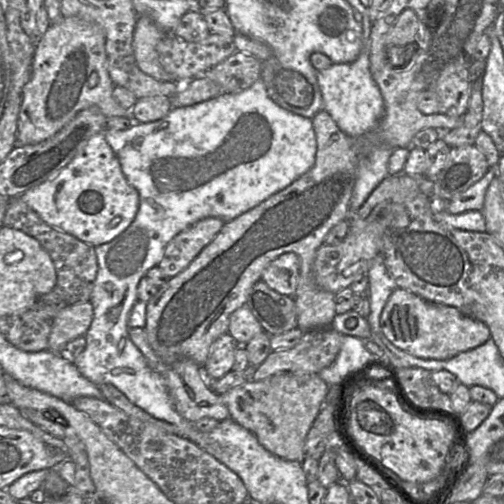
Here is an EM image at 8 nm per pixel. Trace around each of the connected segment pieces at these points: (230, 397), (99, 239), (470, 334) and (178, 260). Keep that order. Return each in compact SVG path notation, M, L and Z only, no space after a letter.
M280 372L265 380L248 380L222 396L231 419L252 432L272 454L290 461L305 458L306 436L328 394L328 384L319 374Z
M103 132L93 135L53 178L19 195L47 224L96 247L122 234L134 220L139 193L128 182Z
M398 287L383 308L380 328L396 347L423 359L449 359L484 344L490 338L490 330L485 323L453 306L427 301Z
M218 217L193 223L168 243L158 266L168 277L177 275L217 236L224 224Z

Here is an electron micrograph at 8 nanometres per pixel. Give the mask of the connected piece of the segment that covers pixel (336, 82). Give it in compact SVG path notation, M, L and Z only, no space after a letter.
M362 21L363 47L359 56L350 63L333 63L329 68L318 71L317 82L322 94L324 109L329 113L337 126L349 136L359 137L373 129L381 119L384 111L384 101L380 89L373 80L369 68L369 37L371 21Z

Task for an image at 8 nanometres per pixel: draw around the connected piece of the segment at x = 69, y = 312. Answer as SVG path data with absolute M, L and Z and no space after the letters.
M90 301L62 308L53 321L48 349L59 354L68 342L77 337L85 336L92 320L93 306Z

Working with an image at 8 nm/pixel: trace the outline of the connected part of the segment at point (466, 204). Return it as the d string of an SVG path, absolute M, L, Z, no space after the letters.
M489 167L480 180L448 201L438 202L439 206L451 214L460 214L470 210L482 211L487 188L495 176L497 176L497 167Z

